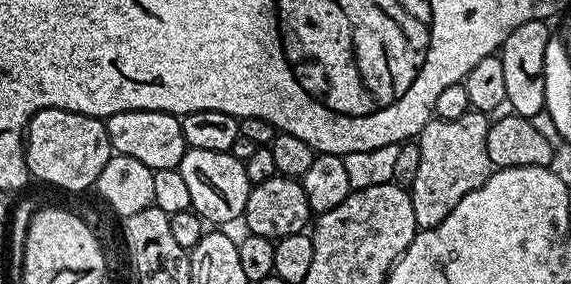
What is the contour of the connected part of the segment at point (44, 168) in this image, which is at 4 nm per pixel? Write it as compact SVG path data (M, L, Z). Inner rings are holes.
M40 109L30 118L24 136L25 170L29 178L36 179L39 184L44 185L50 179L46 185L50 189L89 192L97 184L100 169L108 165L111 154L105 122L79 111Z

